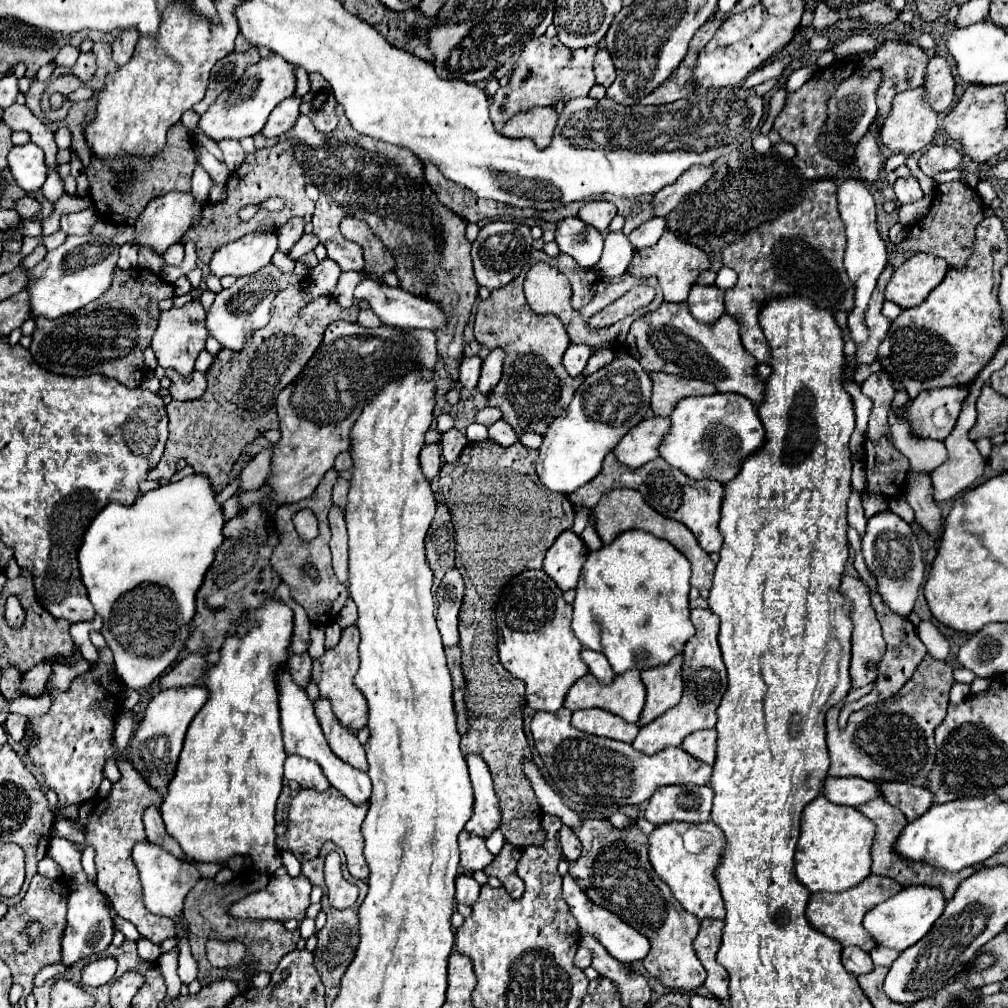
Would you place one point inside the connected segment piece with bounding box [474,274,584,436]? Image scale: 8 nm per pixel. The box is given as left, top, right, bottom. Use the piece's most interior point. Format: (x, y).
(535, 387)

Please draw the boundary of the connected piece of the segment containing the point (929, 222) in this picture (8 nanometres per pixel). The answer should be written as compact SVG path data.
M946 182L936 188L936 196L932 200L934 216L926 214L922 220L910 226L906 238L896 244L896 254L902 252L930 252L948 262L952 268L962 268L974 254L974 240L976 240L976 226L984 220L984 204L982 198L974 188L964 182Z

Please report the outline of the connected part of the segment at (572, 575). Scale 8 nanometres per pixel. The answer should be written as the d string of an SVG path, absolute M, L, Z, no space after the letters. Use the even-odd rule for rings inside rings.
M566 530L546 552L542 568L562 590L570 590L578 584L586 556L588 548L582 538L572 530Z

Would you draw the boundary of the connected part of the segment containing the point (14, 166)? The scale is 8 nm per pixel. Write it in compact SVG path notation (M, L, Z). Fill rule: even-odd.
M28 142L24 146L14 146L8 154L8 166L16 180L16 184L24 192L40 190L46 180L46 164L44 164L44 152Z

